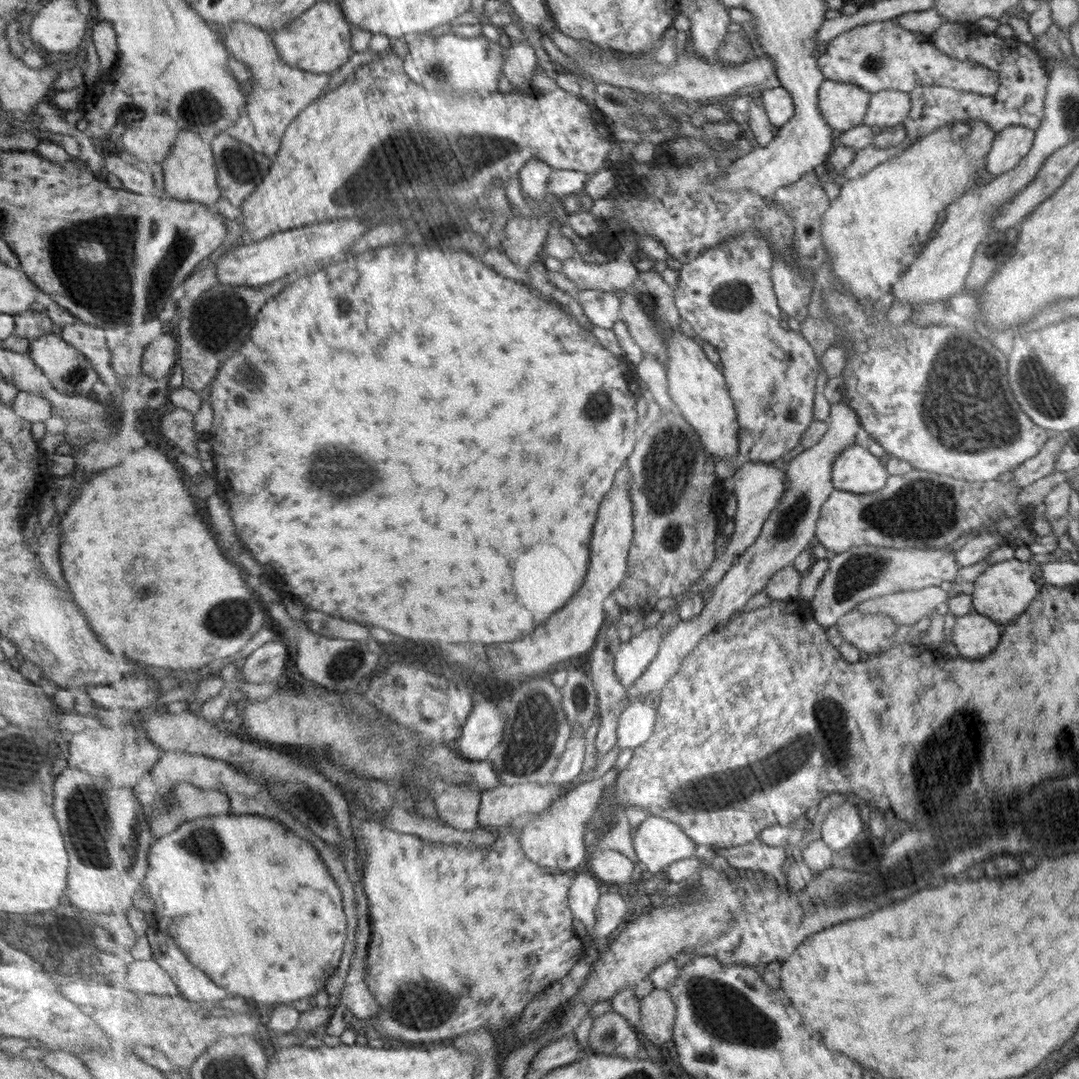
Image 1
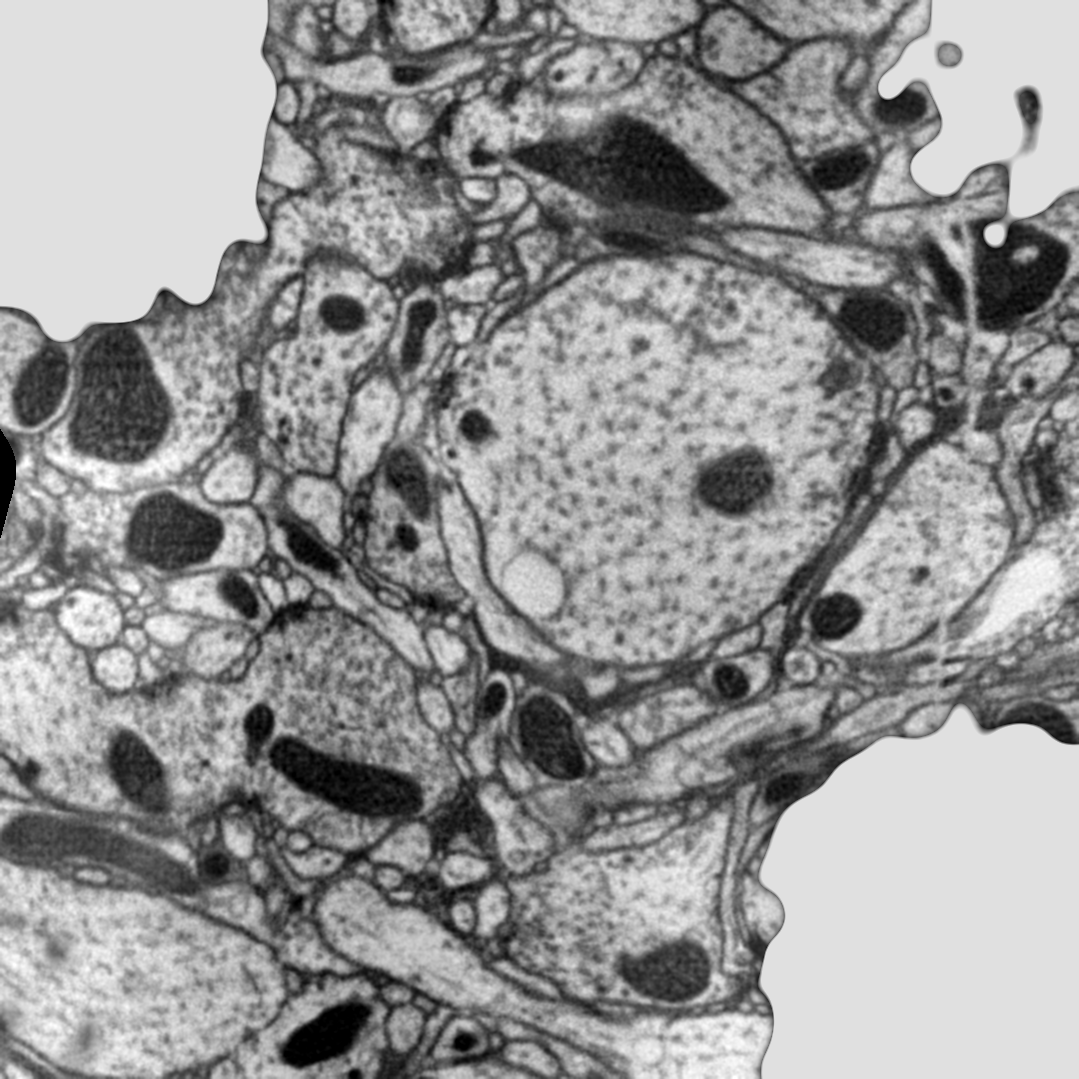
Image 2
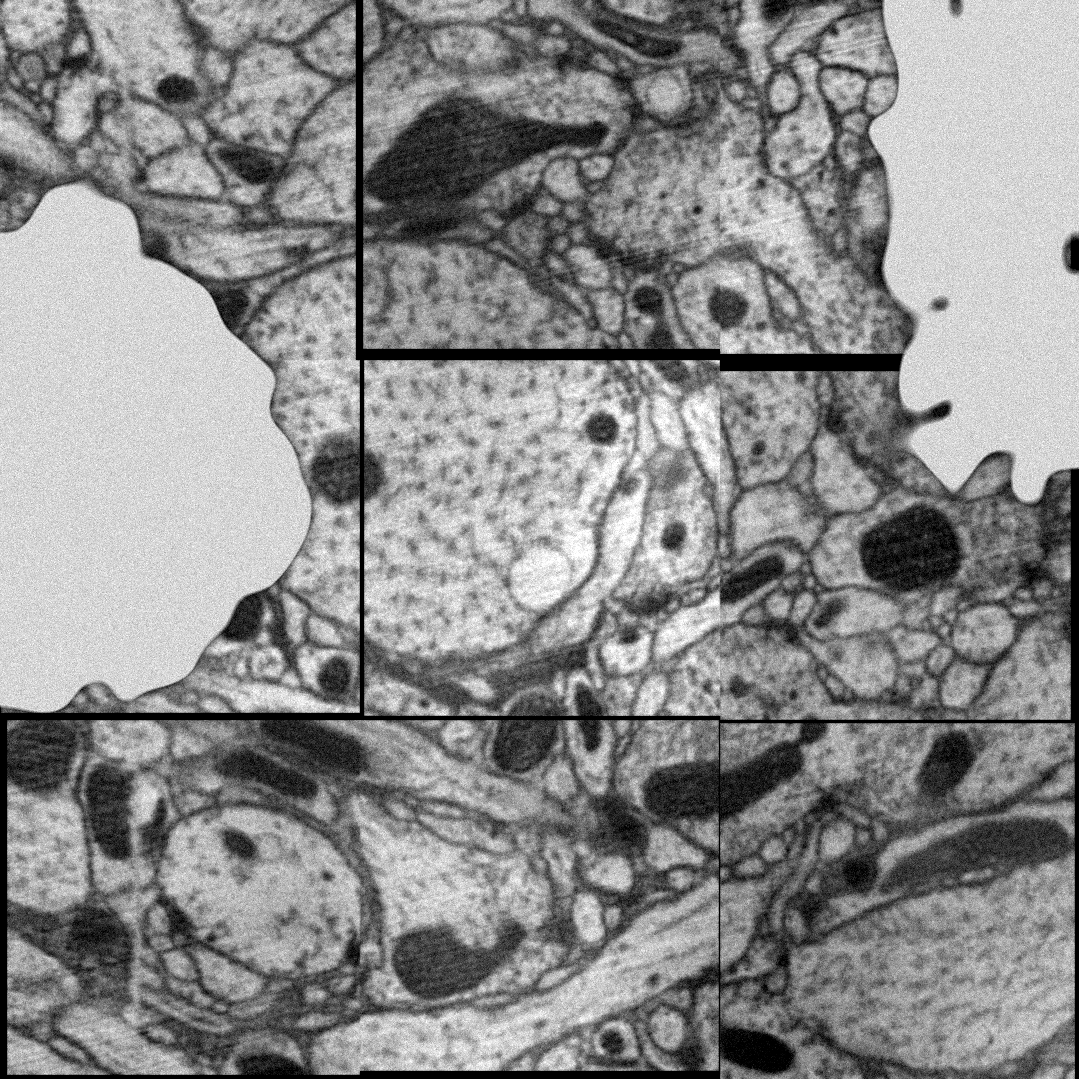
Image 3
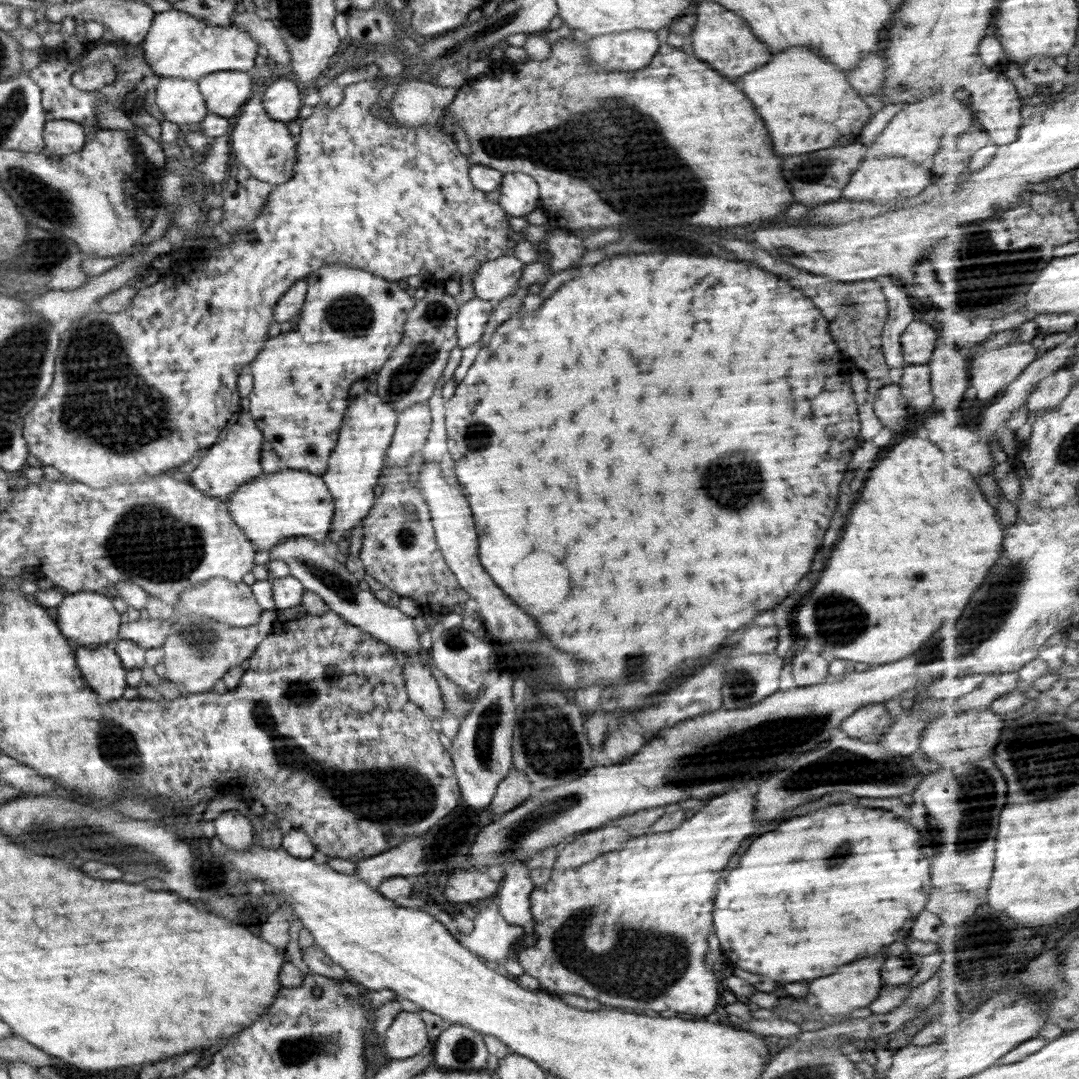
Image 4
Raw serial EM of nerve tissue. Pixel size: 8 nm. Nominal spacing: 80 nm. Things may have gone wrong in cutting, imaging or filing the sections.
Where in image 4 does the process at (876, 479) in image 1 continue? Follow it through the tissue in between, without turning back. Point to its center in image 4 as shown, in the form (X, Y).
(229, 463)

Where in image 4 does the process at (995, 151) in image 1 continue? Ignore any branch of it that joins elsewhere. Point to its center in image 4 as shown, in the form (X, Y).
(62, 138)

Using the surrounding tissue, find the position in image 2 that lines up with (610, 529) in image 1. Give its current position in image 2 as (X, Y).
(469, 534)

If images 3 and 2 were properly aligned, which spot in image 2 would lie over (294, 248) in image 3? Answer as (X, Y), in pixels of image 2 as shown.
(786, 256)

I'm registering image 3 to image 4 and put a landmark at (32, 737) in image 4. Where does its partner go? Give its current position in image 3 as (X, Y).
(1042, 740)

